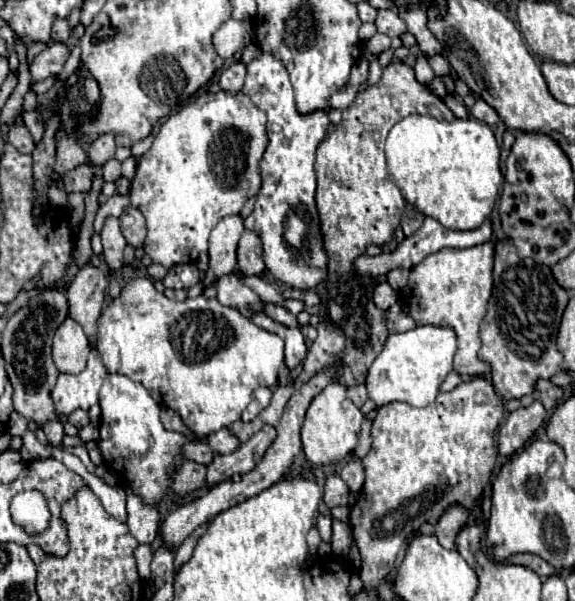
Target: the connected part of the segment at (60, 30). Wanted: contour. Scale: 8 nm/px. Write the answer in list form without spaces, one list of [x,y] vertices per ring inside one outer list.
[[[55,19],[55,25],[53,25],[53,31],[51,31],[51,39],[59,41],[59,43],[65,43],[69,39],[69,33],[71,33],[71,27],[69,27],[69,21],[67,19]]]

